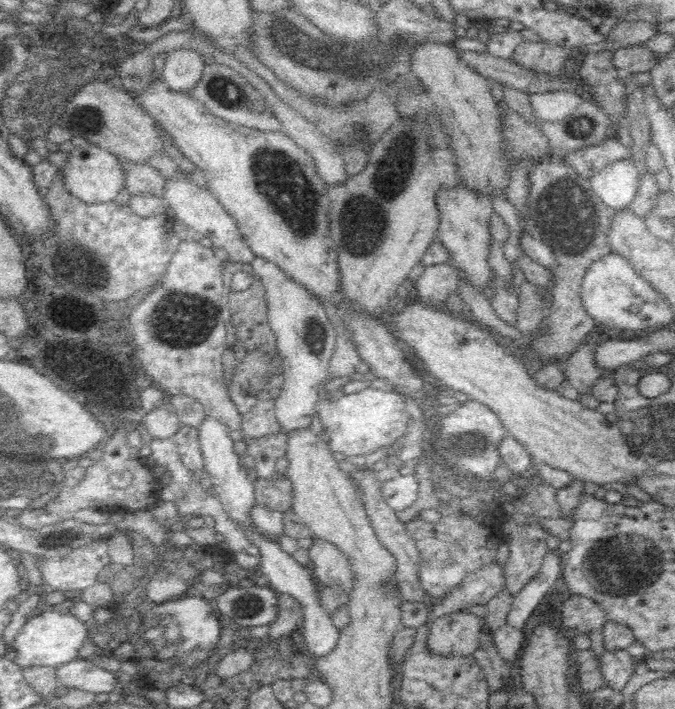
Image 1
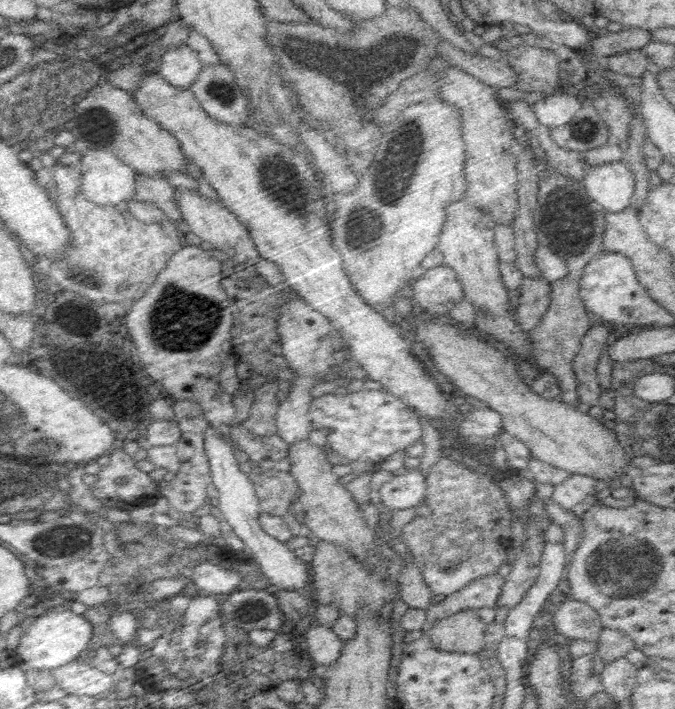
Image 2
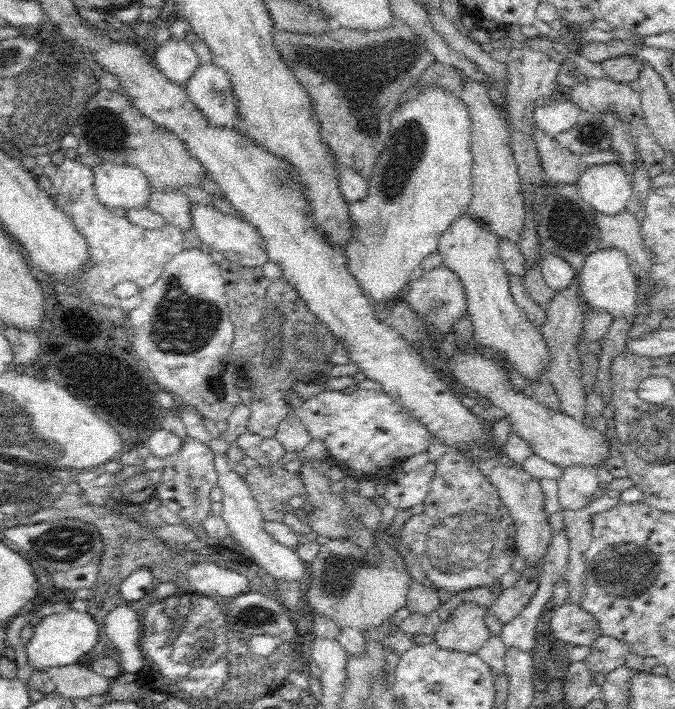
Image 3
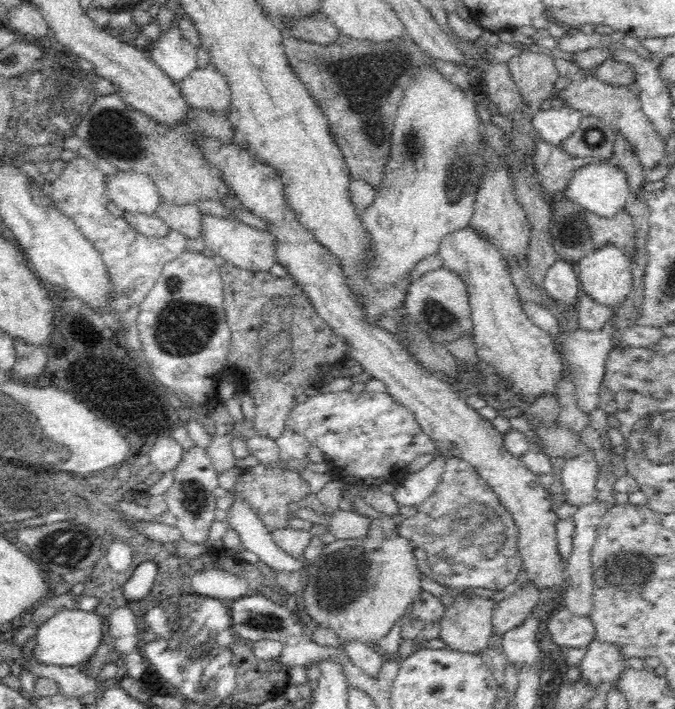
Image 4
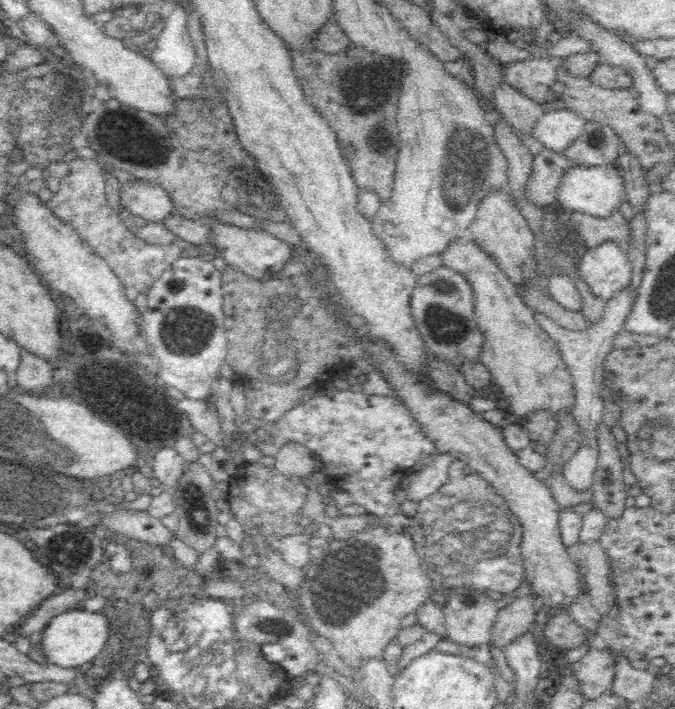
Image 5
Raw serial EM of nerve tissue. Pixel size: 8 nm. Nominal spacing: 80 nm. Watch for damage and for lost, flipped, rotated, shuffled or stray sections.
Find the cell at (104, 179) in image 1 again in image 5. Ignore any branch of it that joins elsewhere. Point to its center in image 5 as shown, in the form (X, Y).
(150, 202)

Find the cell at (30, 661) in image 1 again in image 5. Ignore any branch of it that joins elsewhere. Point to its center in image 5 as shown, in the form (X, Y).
(74, 638)

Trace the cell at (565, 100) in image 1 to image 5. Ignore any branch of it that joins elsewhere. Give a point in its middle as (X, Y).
(558, 130)

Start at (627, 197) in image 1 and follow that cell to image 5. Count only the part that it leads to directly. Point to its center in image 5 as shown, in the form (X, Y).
(594, 190)

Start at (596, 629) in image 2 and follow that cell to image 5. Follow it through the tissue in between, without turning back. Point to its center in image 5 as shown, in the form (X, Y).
(562, 632)

